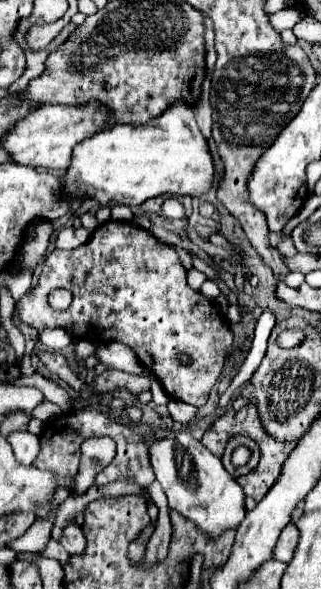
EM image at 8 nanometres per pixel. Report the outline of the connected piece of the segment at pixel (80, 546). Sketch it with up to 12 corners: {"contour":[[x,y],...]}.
{"contour":[[76,521],[64,527],[60,545],[78,555],[86,545]]}

